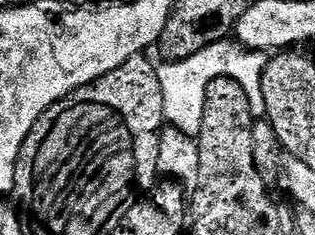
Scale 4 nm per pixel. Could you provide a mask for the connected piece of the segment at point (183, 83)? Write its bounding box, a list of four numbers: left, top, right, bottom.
[156,38,266,137]

